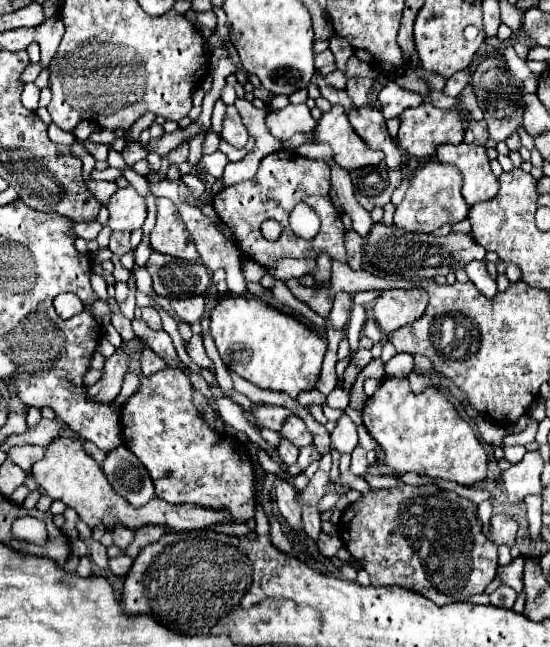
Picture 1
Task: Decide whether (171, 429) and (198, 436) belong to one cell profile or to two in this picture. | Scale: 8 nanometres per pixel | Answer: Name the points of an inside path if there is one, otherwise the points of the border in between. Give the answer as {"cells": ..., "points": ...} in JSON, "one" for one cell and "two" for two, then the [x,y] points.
{"cells":"one","points":[[183,434]]}

